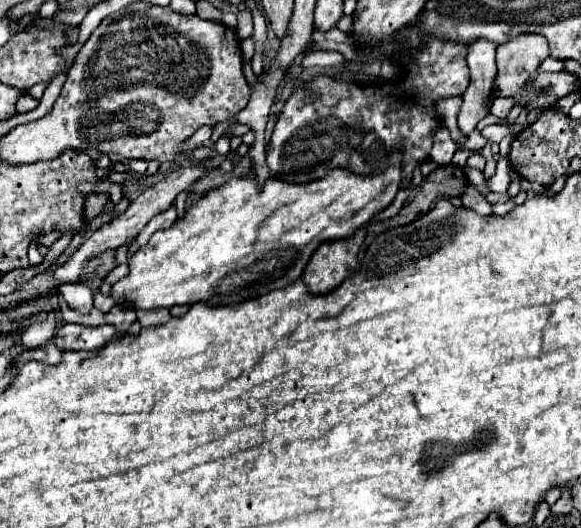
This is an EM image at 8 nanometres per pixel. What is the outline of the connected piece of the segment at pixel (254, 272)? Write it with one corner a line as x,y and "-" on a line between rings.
393,154
391,166
377,176
355,176
349,170
335,168
325,178
309,184
289,184
269,178
261,192
257,190
253,172
249,172
245,178
231,178
225,186
207,192
205,198
193,204
183,220
177,220
167,230
157,230
149,244
129,260
131,272
113,286
111,296
125,298
125,306
141,310
197,302
205,302
209,306
227,306
253,300
255,296
267,294
273,288
283,288
301,278
311,254
321,242
351,236
357,228
367,224
375,214
393,202
399,182
399,154

